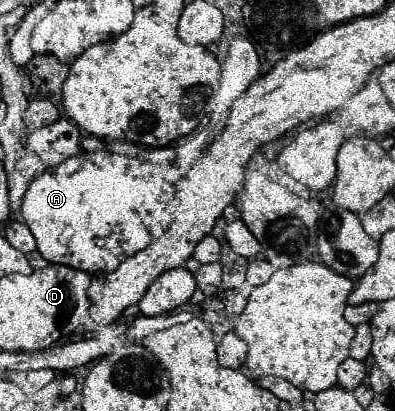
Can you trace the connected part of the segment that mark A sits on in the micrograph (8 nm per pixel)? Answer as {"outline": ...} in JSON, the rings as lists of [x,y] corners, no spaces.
{"outline":[[[105,150],[77,152],[63,160],[63,164],[47,166],[47,170],[31,182],[23,200],[23,218],[37,240],[39,254],[47,262],[65,262],[67,266],[97,274],[113,272],[123,260],[147,248],[173,220],[167,206],[175,198],[175,188],[165,182],[163,176],[155,176],[155,172],[155,164],[147,160]]]}

